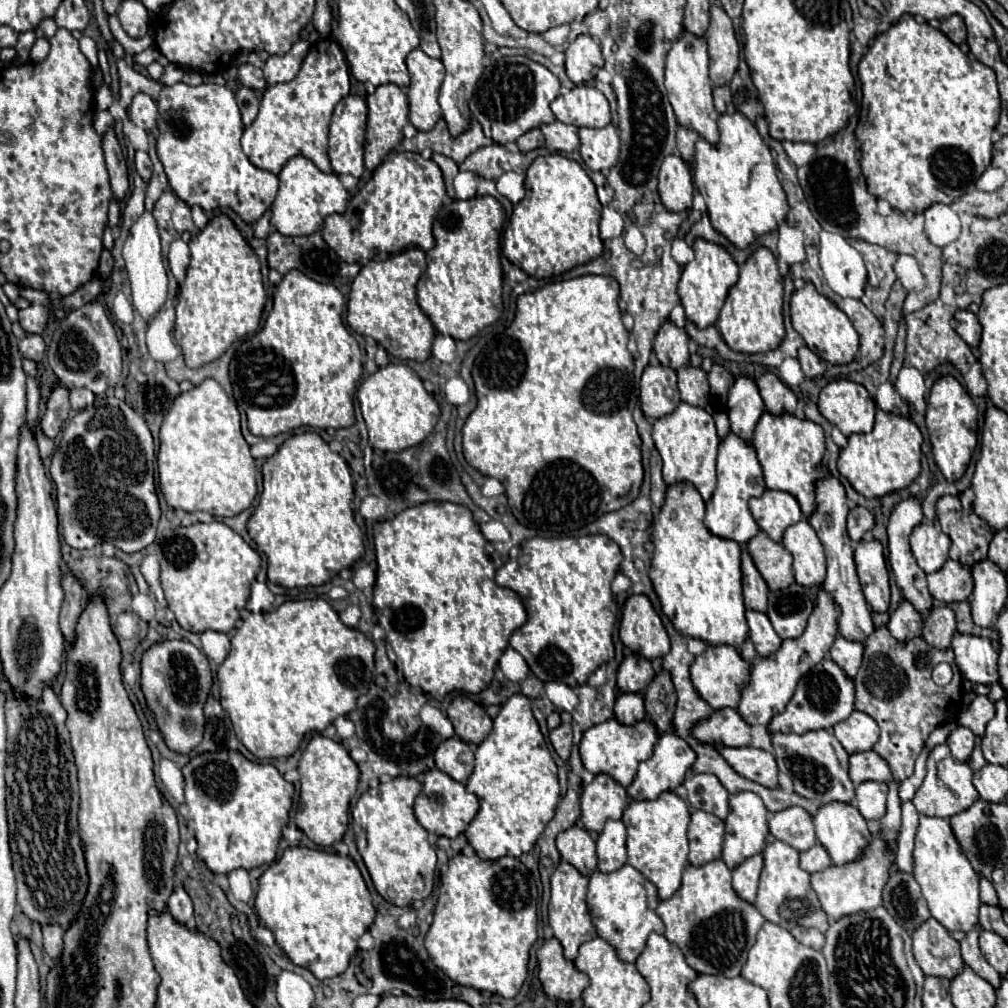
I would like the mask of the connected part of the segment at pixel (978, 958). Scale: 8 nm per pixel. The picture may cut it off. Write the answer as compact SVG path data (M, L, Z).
M976 926L974 930L970 930L970 934L966 934L966 938L960 942L960 946L962 946L962 958L964 958L966 966L970 966L980 978L984 978L986 982L990 982L998 990L1000 982L1002 982L1002 976L982 958L982 952L978 948L978 934L980 934L980 926Z

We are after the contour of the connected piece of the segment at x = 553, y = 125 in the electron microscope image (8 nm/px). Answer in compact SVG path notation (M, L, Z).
M556 120L556 122L550 122L550 124L542 124L540 130L546 136L546 146L550 150L574 152L580 146L576 126L568 126L568 124L562 124L562 122Z

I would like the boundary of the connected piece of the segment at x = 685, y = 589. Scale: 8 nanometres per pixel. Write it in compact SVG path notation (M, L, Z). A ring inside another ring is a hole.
M686 482L674 484L666 492L666 502L658 512L652 532L654 556L650 568L650 580L654 592L660 600L662 612L670 618L672 626L690 638L700 638L708 646L728 644L740 648L748 638L748 624L746 624L746 606L742 598L742 570L740 570L740 546L736 542L718 538L708 532L704 526L704 500L698 490Z

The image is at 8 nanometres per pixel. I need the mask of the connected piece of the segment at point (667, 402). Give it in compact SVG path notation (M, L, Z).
M648 366L640 382L640 408L648 420L658 420L674 412L680 404L676 372L666 366Z

